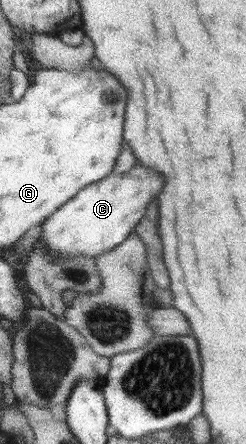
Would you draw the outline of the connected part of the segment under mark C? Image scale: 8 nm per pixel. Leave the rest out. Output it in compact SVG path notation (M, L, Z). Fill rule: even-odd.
M136 163L127 173L111 173L105 180L87 186L85 190L78 192L73 200L65 203L51 217L41 225L41 242L47 244L52 255L62 255L62 257L77 257L78 255L100 256L113 248L123 244L135 232L137 225L146 216L148 206L159 199L159 195L165 187L165 175L149 170L143 164Z

